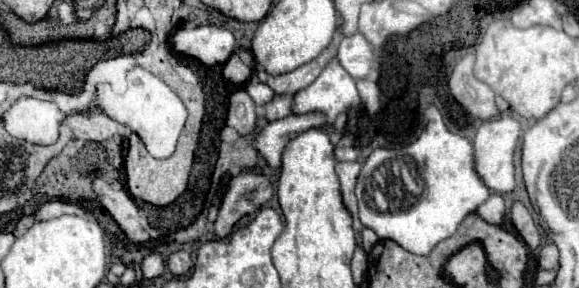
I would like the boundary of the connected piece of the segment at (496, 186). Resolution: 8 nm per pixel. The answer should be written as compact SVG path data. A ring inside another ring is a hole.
M510 110L500 112L496 118L484 120L474 138L474 154L476 154L476 172L484 178L486 186L492 192L512 192L514 190L514 150L520 138L520 122L514 118Z

